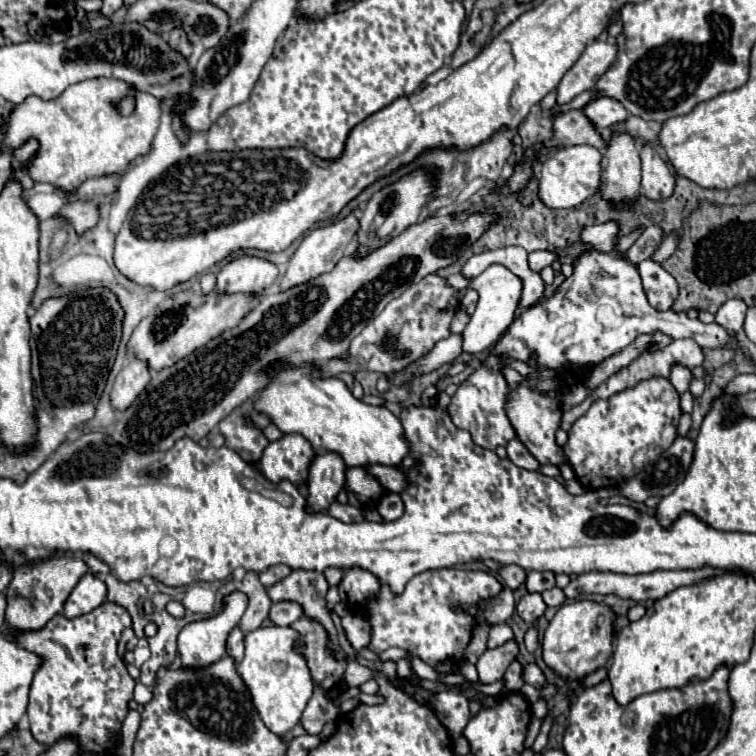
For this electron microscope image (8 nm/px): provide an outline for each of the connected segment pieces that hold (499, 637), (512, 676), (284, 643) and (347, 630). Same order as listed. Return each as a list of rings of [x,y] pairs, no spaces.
[[[500,624],[500,626],[492,626],[490,634],[488,634],[488,648],[498,648],[502,644],[506,644],[508,640],[512,640],[512,630],[508,628],[508,624]]]
[[[514,660],[514,662],[508,666],[506,674],[504,674],[504,680],[506,680],[504,692],[518,692],[518,690],[522,688],[524,682],[522,682],[520,674],[522,674],[522,664],[520,664],[518,660]]]
[[[260,626],[246,634],[246,654],[238,664],[238,674],[250,688],[254,706],[258,708],[264,724],[278,736],[284,736],[300,722],[300,716],[314,690],[314,680],[306,658],[296,652],[296,646],[300,644],[300,634],[290,626]]]
[[[346,614],[342,618],[342,630],[354,650],[362,650],[370,642],[370,624],[358,614]]]

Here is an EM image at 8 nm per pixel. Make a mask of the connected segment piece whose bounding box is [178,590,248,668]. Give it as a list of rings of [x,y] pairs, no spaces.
[[[236,590],[228,596],[224,596],[222,610],[218,614],[186,624],[178,636],[178,652],[182,656],[182,666],[184,668],[200,668],[200,666],[208,666],[208,664],[220,660],[226,654],[226,638],[228,638],[230,630],[240,622],[242,614],[246,612],[246,606],[248,606],[246,594]]]

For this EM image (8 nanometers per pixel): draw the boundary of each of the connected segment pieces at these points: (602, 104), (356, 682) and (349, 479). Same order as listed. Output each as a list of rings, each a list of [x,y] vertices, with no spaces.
[[[602,96],[602,98],[596,98],[596,100],[590,100],[582,112],[592,120],[592,124],[600,126],[600,128],[608,128],[608,126],[614,126],[622,120],[628,118],[628,112],[626,108],[622,108],[622,104],[614,98],[608,98],[608,96]]]
[[[354,660],[348,662],[346,672],[344,672],[344,682],[346,682],[348,686],[360,686],[362,682],[366,682],[366,680],[370,680],[370,678],[374,678],[374,670],[372,670],[372,668],[360,666],[360,664],[356,664]]]
[[[348,468],[346,470],[346,490],[352,490],[362,506],[374,508],[374,500],[378,500],[384,494],[384,488],[378,484],[378,480],[364,472],[364,468]]]

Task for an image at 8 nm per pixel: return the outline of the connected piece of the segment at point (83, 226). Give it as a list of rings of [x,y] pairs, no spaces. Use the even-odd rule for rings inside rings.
[[[80,200],[64,204],[60,214],[70,220],[70,224],[74,226],[74,230],[78,234],[82,234],[84,230],[90,230],[98,222],[98,206],[86,204],[86,202],[80,202]]]

